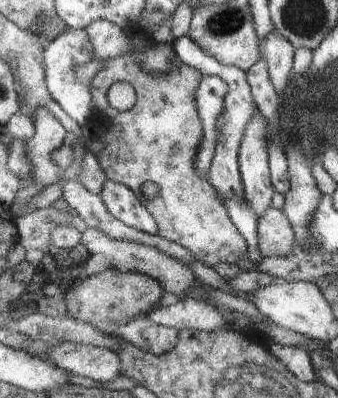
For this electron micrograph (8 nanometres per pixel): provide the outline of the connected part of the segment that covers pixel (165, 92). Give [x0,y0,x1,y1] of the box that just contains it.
[91,55,248,267]

